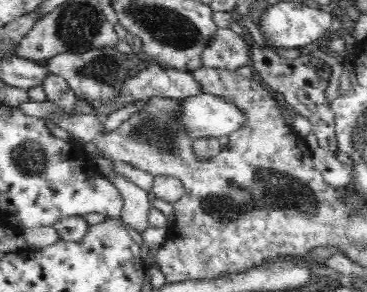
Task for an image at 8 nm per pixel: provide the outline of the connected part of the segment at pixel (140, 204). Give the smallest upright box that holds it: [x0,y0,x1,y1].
[109,174,152,233]

